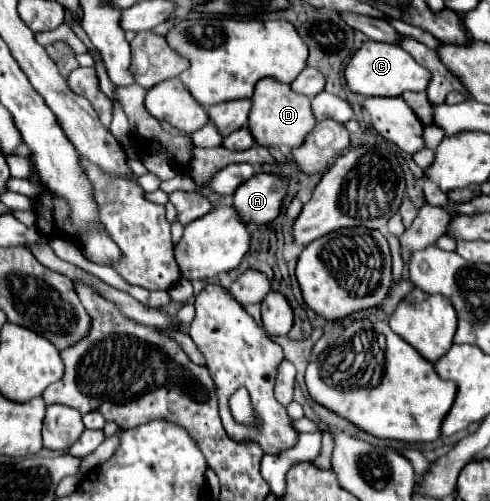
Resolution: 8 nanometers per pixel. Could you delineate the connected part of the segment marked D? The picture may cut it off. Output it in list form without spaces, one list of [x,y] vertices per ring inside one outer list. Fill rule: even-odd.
[[[271,77],[261,79],[255,85],[251,103],[253,103],[253,107],[251,107],[251,115],[249,115],[249,131],[257,145],[295,149],[303,143],[305,135],[309,135],[311,129],[315,127],[315,117],[311,113],[311,99],[291,91],[289,85],[279,83]]]

